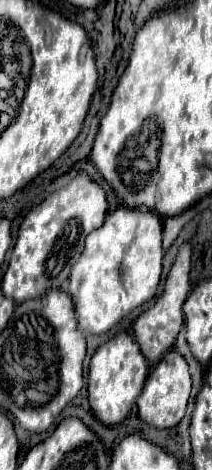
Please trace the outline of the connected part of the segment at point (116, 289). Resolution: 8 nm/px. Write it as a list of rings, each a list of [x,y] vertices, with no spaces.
[[[120,206],[110,212],[104,224],[86,236],[80,260],[70,272],[70,296],[76,304],[78,328],[92,334],[102,334],[118,324],[132,308],[144,304],[156,294],[162,274],[162,218],[146,208]]]

